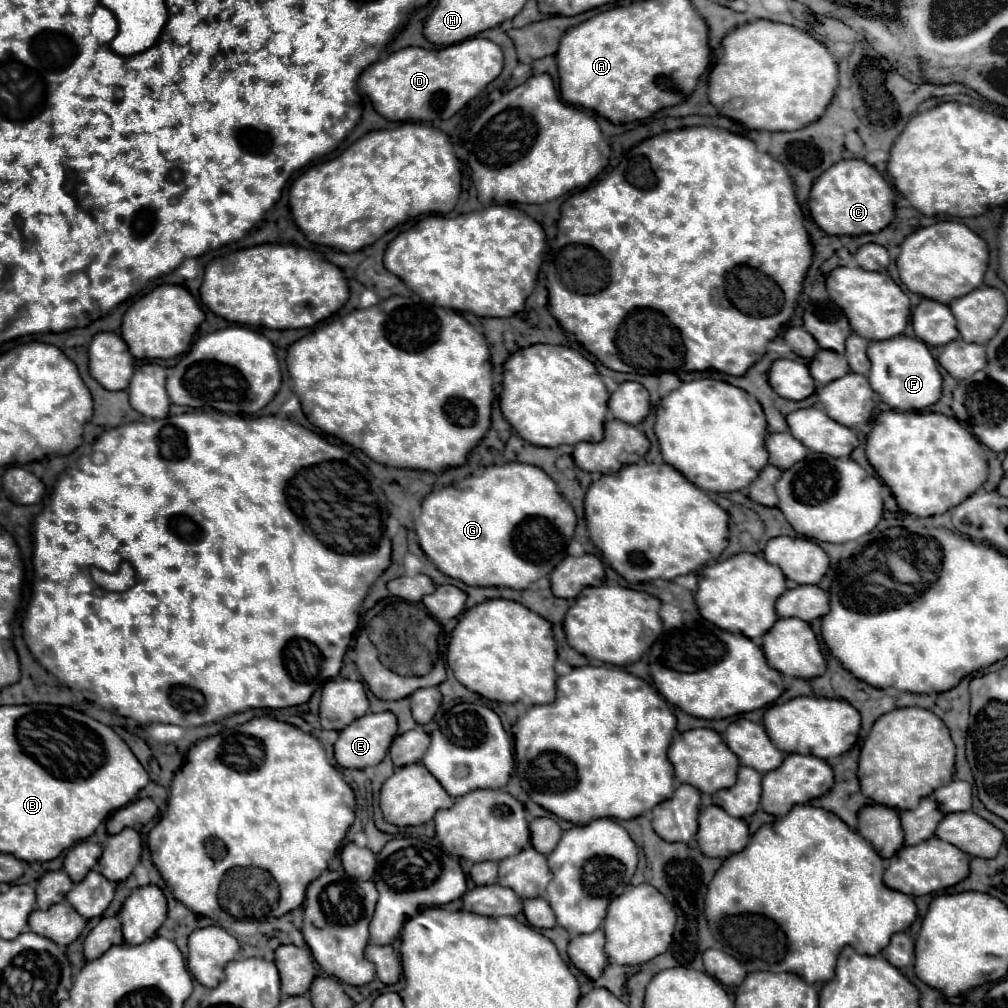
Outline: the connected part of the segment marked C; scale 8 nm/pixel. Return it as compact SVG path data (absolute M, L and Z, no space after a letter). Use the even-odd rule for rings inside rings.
M842 159L826 169L812 185L808 207L816 225L828 235L878 233L894 219L894 189L866 161Z

